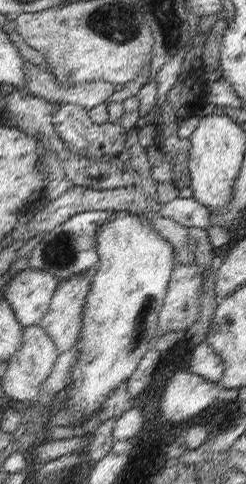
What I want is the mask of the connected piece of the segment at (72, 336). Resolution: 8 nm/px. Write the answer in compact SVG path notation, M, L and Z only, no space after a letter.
M98 268L96 272L94 276L83 274L81 278L72 278L58 289L49 313L41 324L54 338L60 355L81 340L82 329L85 328L86 305Z

